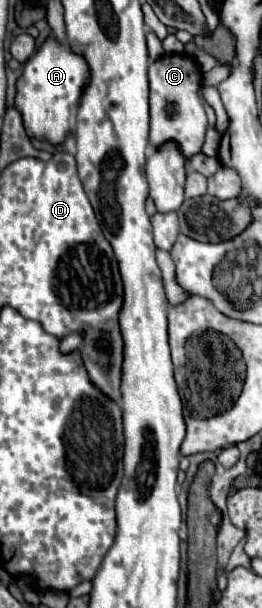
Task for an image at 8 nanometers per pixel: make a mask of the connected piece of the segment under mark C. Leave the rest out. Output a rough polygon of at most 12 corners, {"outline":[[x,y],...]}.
{"outline":[[185,54],[149,66],[151,144],[205,140],[201,74]]}

